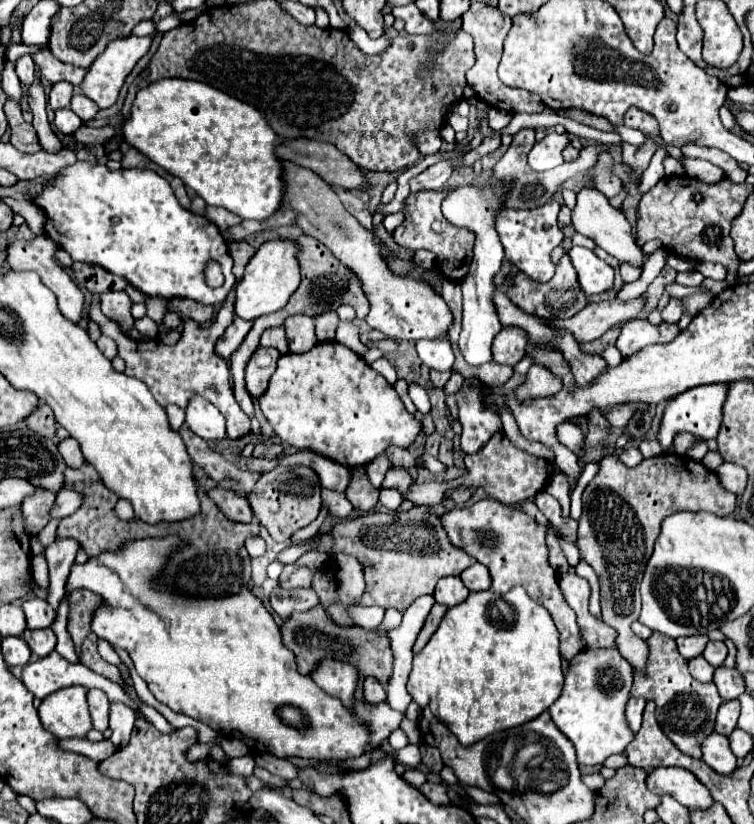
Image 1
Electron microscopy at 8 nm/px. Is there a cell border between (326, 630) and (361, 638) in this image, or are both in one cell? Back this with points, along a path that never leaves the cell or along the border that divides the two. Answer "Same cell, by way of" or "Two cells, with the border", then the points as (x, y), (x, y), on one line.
Same cell, by way of (344, 633)

